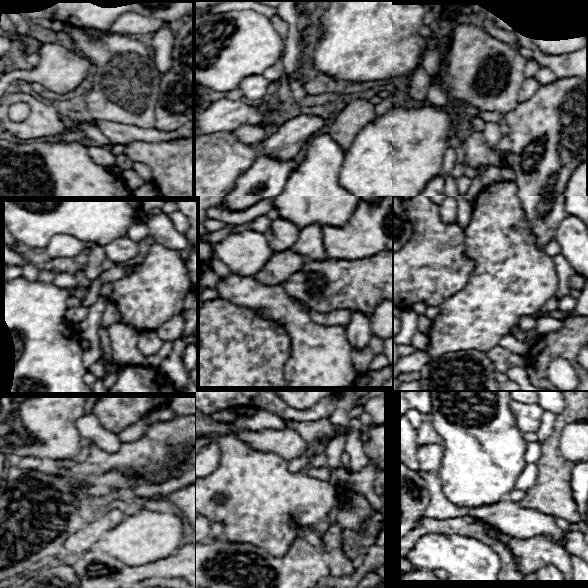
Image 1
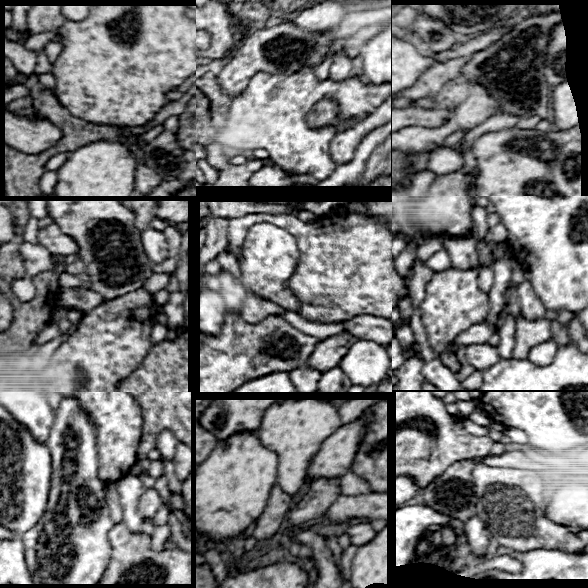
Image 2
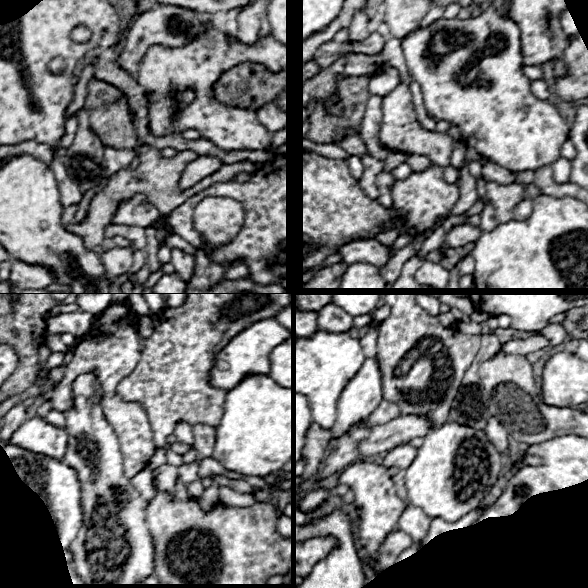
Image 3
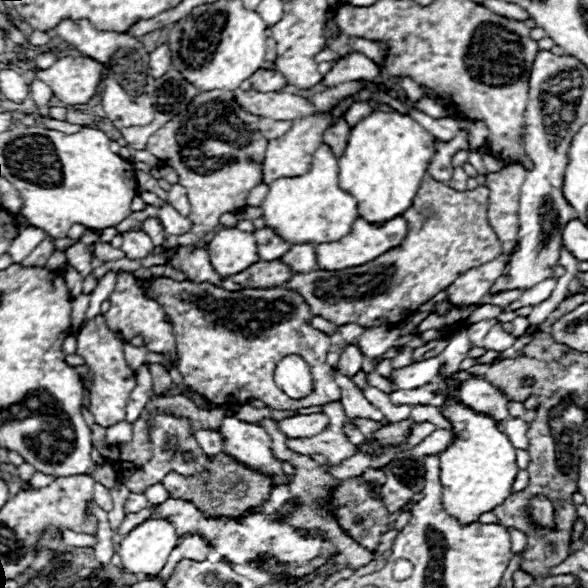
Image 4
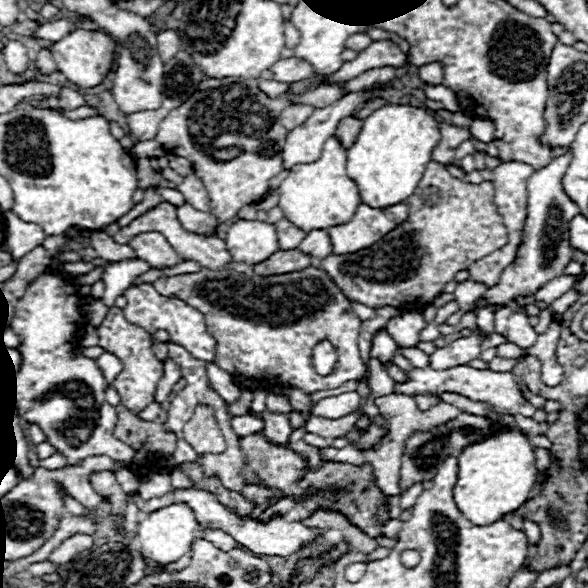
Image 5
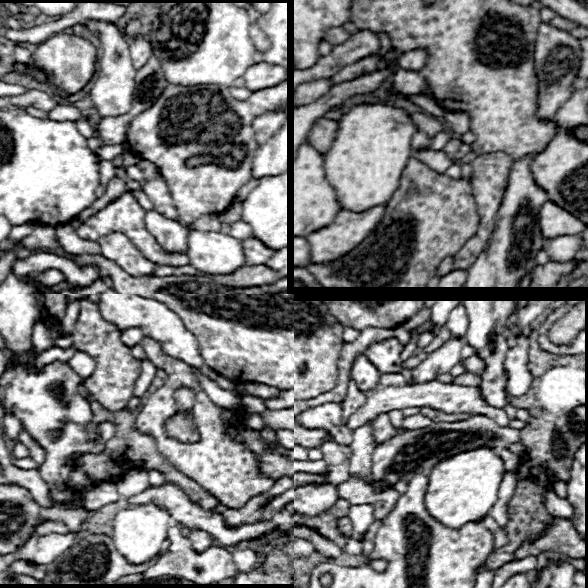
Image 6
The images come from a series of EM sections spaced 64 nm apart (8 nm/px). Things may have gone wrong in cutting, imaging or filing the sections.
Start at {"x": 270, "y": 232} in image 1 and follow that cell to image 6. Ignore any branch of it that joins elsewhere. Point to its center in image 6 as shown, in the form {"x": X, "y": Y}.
{"x": 257, "y": 254}

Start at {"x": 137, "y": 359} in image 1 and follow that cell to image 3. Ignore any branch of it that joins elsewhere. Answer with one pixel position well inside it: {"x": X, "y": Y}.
{"x": 417, "y": 163}

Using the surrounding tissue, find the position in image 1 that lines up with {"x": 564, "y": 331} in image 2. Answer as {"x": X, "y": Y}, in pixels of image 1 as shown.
{"x": 37, "y": 263}

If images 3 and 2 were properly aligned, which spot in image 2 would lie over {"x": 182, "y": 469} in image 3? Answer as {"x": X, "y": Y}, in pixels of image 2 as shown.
{"x": 154, "y": 489}

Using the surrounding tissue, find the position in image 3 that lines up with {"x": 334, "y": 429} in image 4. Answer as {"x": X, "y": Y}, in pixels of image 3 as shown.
{"x": 165, "y": 187}

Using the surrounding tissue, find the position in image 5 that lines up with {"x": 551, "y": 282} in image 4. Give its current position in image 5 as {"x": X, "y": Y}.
{"x": 566, "y": 274}

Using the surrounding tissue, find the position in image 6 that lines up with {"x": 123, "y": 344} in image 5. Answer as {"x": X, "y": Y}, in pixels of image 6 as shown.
{"x": 99, "y": 340}

